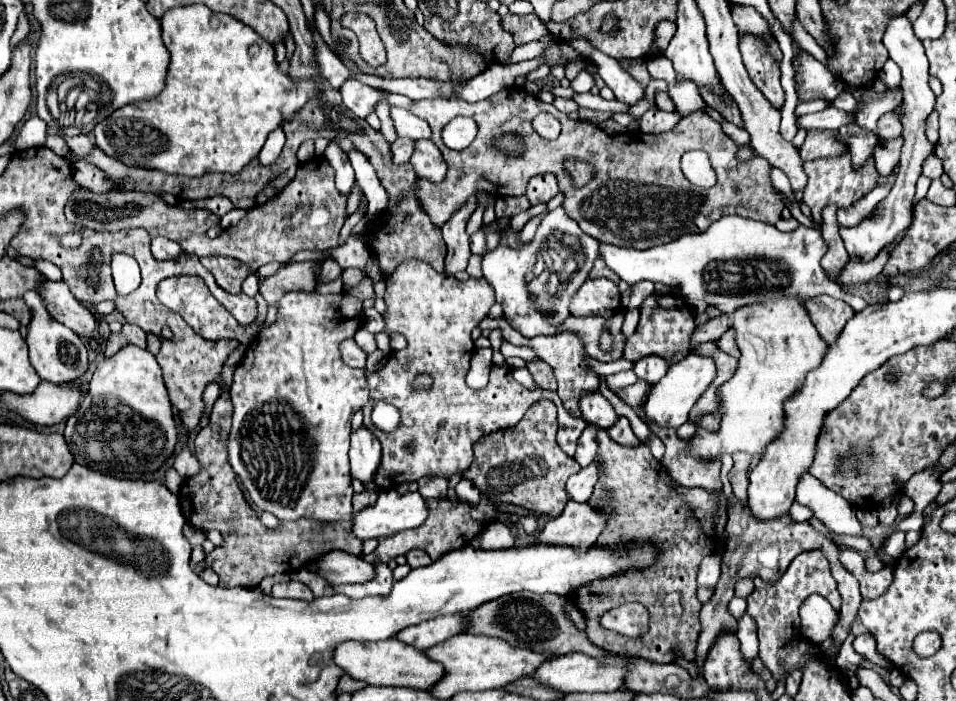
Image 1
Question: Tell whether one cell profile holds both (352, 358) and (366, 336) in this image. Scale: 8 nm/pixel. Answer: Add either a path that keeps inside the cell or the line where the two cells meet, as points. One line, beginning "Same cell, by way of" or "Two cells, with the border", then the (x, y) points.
Two cells, with the border (353, 338), (356, 340), (356, 343), (367, 354)

